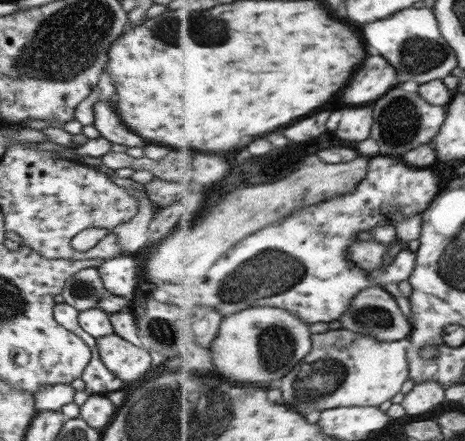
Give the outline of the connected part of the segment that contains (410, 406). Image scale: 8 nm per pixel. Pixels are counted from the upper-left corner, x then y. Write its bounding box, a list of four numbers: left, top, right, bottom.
[401,381,447,416]

